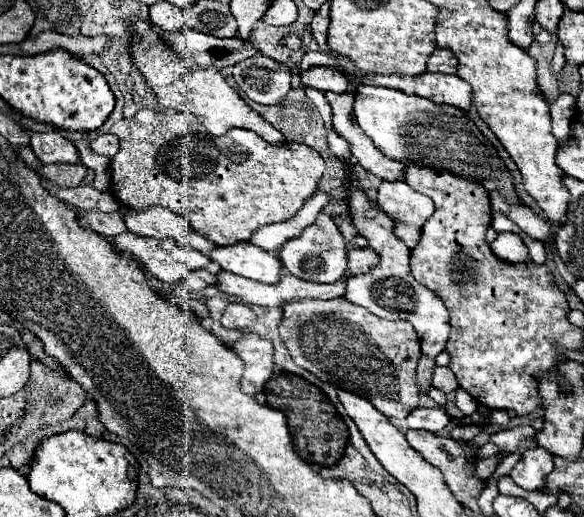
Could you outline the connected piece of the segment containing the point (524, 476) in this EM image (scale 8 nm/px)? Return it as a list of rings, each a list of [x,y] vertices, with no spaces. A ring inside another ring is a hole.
[[[530,448],[522,454],[520,462],[512,468],[510,478],[526,490],[538,490],[544,484],[544,478],[552,472],[552,454],[544,448]]]

